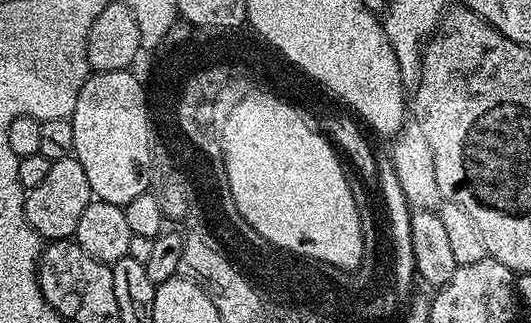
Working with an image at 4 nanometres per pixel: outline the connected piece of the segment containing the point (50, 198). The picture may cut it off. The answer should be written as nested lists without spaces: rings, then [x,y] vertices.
[[[71,155],[52,161],[46,178],[38,186],[27,189],[24,213],[30,227],[45,241],[67,240],[75,237],[82,213],[93,199],[90,182],[86,182],[86,170],[82,170],[82,162]]]

